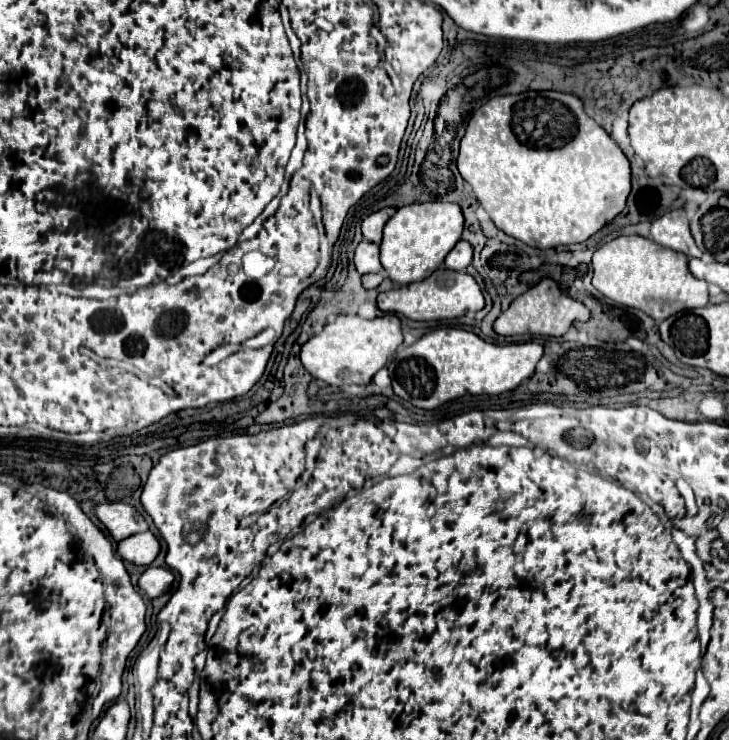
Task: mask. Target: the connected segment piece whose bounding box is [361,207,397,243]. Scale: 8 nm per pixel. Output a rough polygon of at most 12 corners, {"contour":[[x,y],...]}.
{"contour":[[395,207],[379,209],[363,221],[363,237],[381,243],[385,223],[395,215]]}

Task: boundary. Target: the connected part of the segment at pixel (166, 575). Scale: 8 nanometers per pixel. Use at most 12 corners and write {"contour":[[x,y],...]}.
{"contour":[[149,567],[139,587],[151,599],[161,597],[173,583],[173,573]]}

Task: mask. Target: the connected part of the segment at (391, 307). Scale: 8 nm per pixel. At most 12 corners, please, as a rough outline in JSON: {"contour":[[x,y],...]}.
{"contour":[[437,269],[379,293],[379,309],[413,321],[485,307],[469,273]]}

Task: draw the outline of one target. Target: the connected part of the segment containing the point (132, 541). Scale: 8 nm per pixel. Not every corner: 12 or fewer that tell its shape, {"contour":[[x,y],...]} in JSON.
{"contour":[[151,531],[117,543],[117,553],[135,565],[151,565],[159,539]]}

